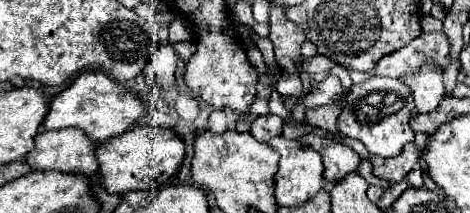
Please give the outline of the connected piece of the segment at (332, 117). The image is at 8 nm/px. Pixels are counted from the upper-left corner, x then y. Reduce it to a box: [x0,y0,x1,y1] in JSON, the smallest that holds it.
[305,105,341,131]

